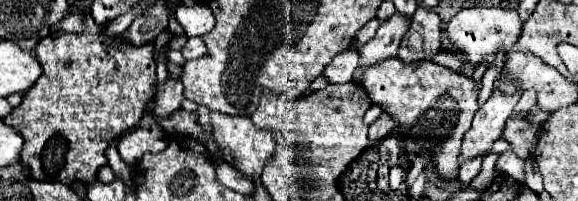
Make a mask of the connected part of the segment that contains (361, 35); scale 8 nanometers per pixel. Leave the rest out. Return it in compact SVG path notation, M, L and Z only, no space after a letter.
M374 17L371 19L364 27L357 31L354 39L354 47L360 49L364 46L370 39L372 39L380 26L380 21Z

